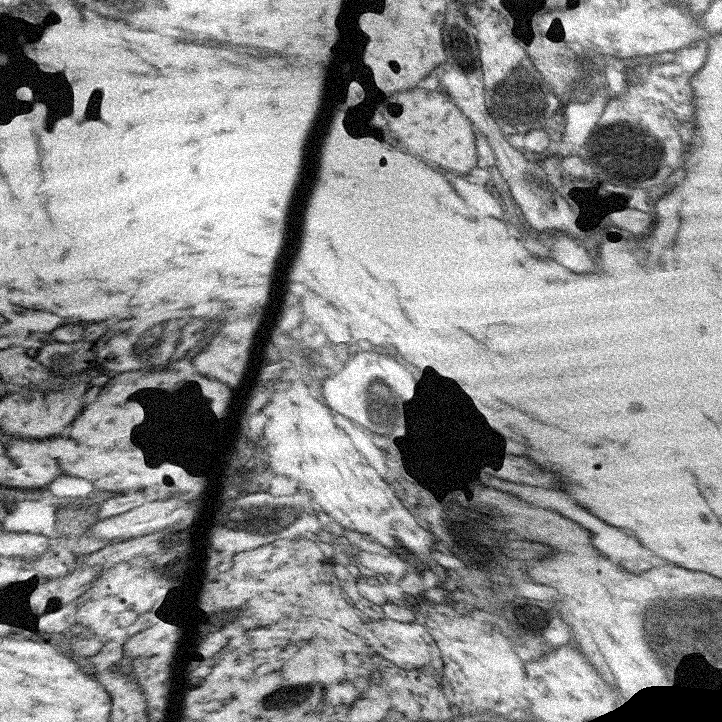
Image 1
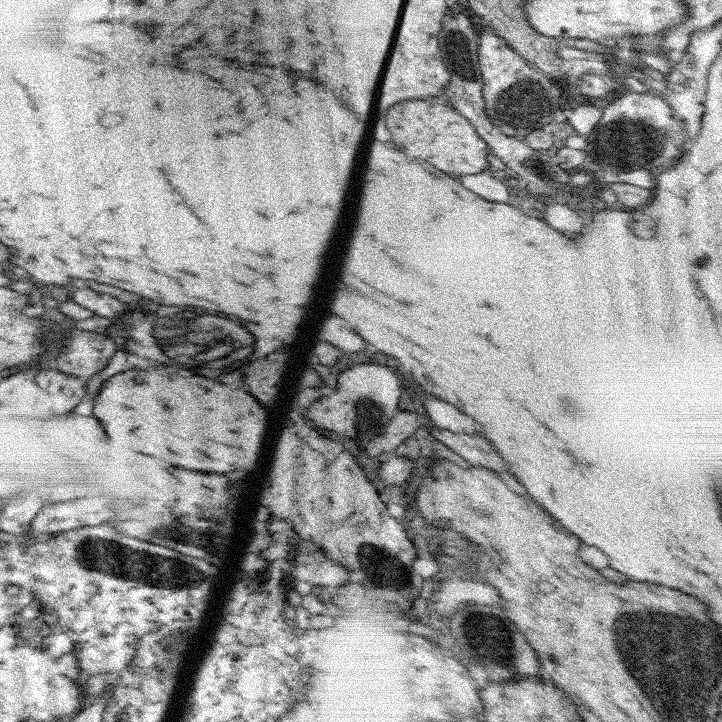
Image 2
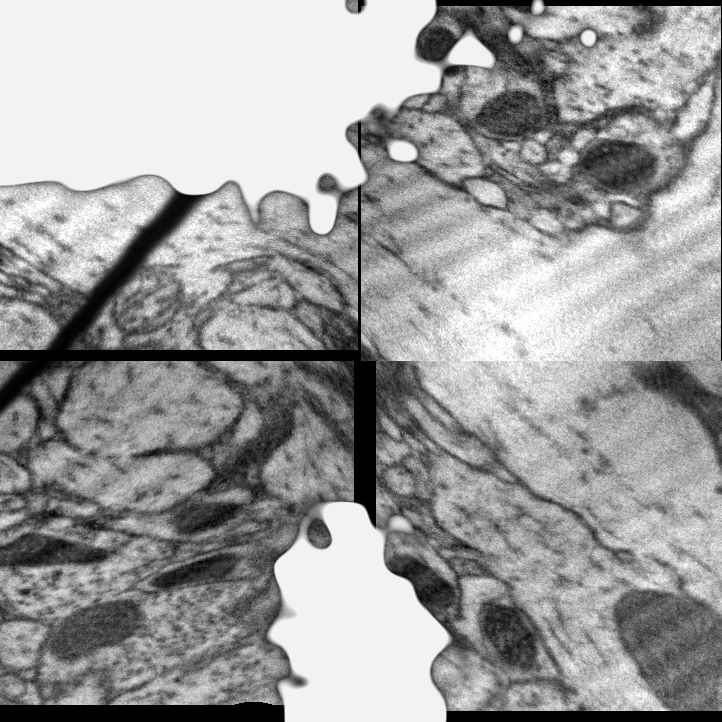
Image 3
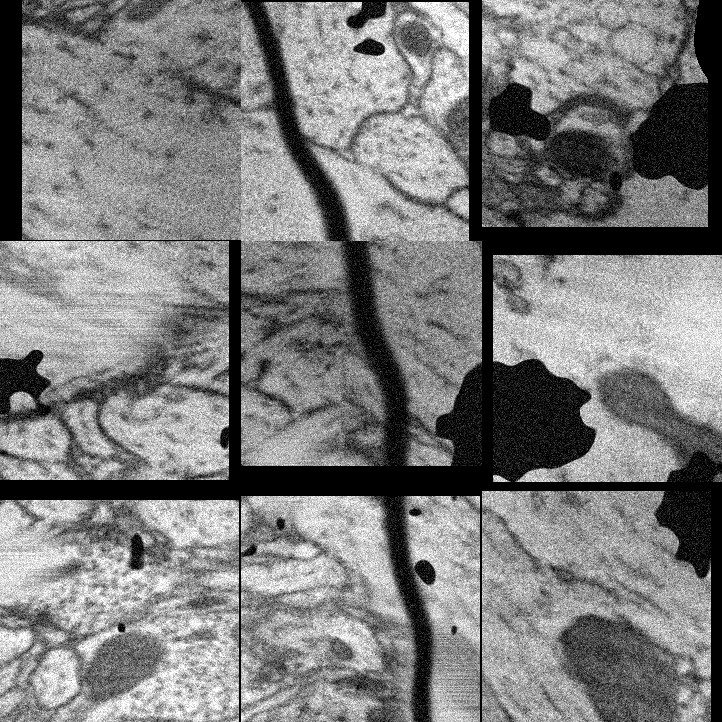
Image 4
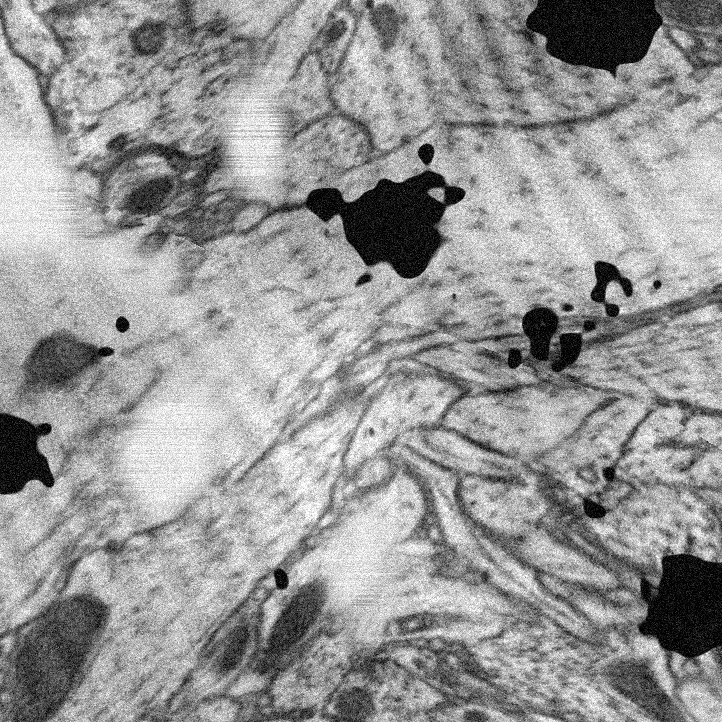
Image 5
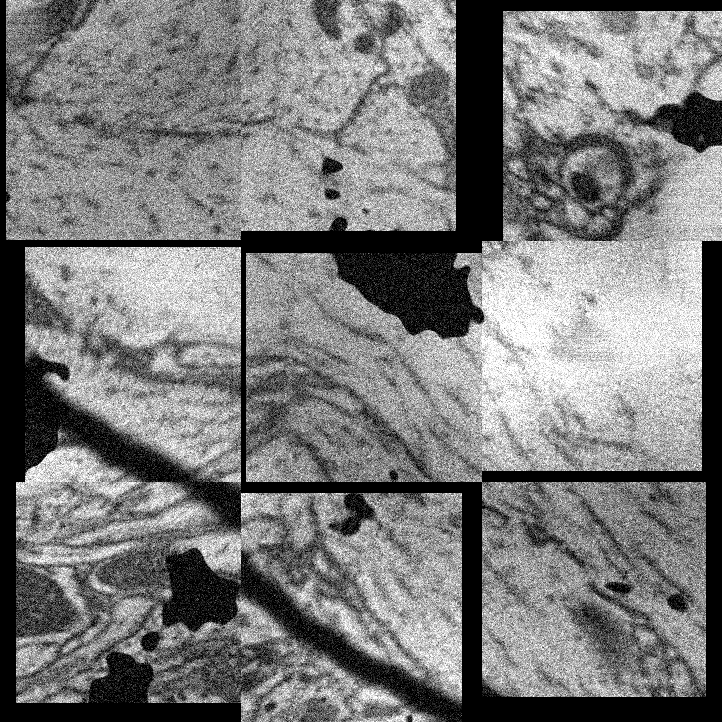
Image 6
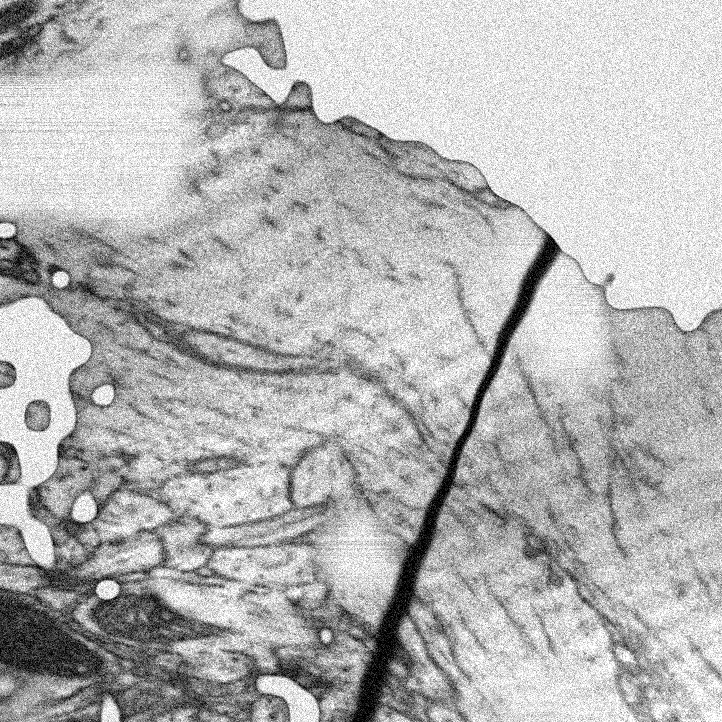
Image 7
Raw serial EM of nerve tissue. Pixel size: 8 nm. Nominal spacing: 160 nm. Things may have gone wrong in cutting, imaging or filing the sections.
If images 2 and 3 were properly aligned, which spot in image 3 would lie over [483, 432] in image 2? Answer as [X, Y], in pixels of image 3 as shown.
[511, 451]

